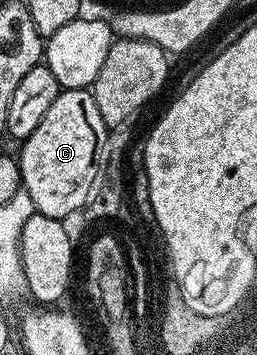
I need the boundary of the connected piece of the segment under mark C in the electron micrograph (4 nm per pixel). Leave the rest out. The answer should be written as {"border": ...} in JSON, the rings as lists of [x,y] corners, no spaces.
{"border":[[[59,89],[52,108],[44,112],[44,120],[36,124],[36,132],[25,138],[22,151],[16,154],[22,190],[30,197],[29,205],[37,213],[63,220],[70,212],[83,209],[100,154],[100,140],[105,139],[107,131],[89,89]]]}

